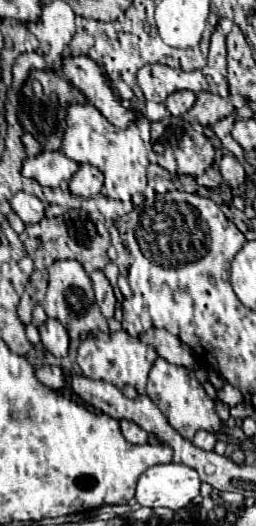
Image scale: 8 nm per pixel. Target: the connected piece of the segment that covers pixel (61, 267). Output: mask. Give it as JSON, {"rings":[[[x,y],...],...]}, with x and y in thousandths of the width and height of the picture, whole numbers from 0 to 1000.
{"rings":[[[211,496],[188,511],[188,553],[164,572],[164,584],[188,603],[227,606],[258,625],[305,629],[305,633],[359,633],[367,625],[414,629],[414,606],[391,595],[375,568],[367,568],[367,549],[344,519],[305,496]]]}

